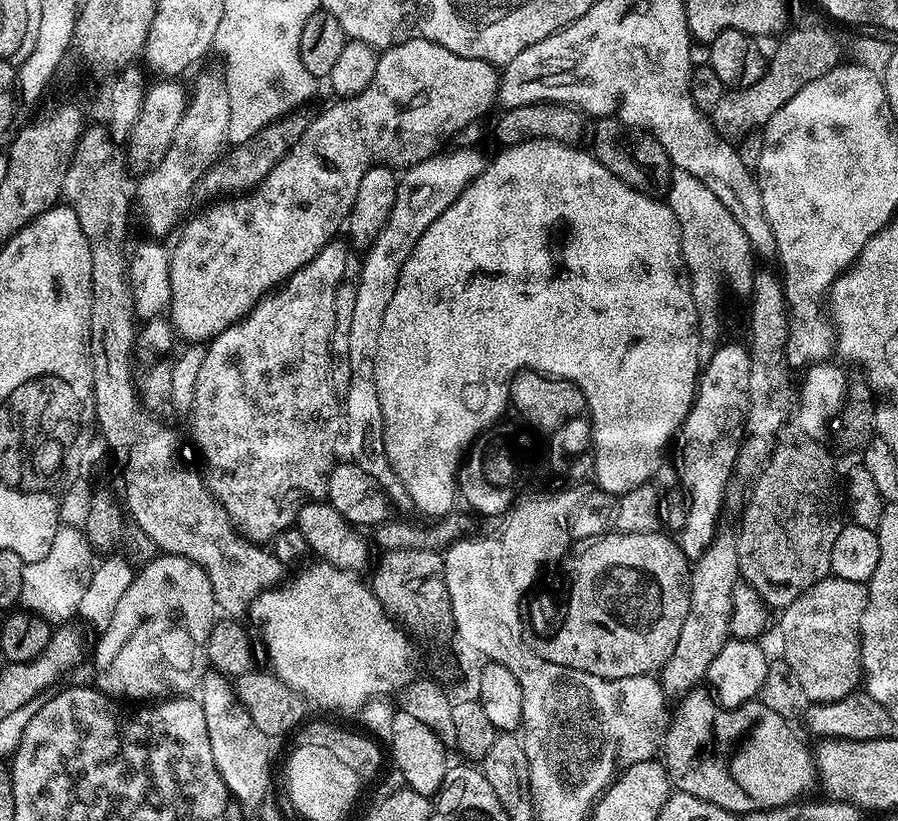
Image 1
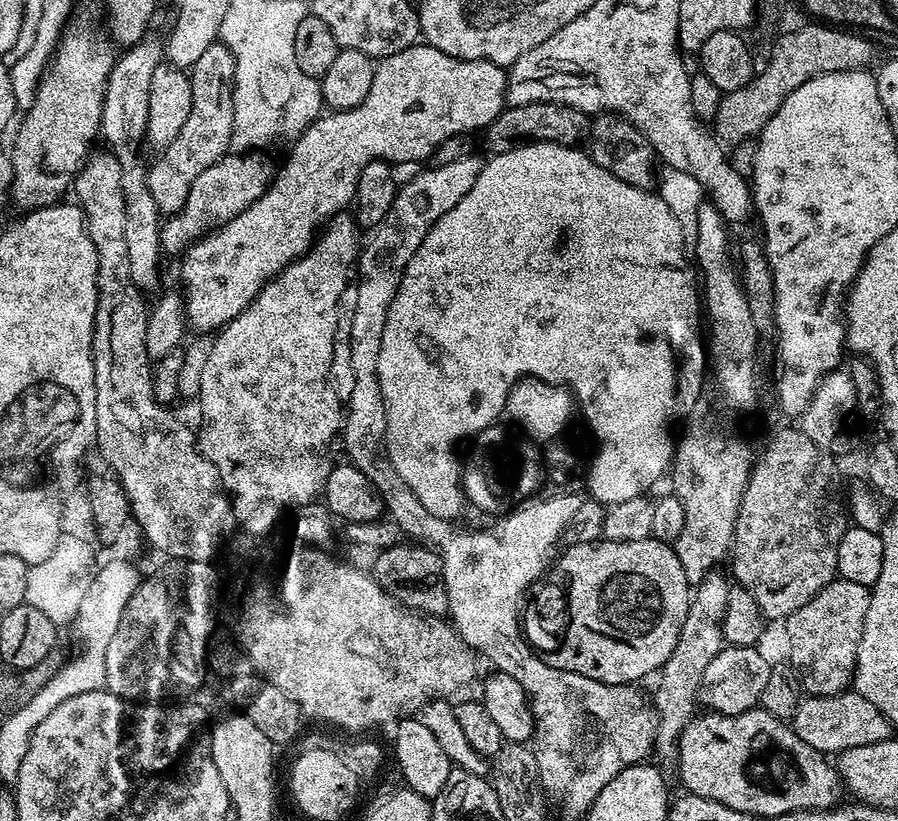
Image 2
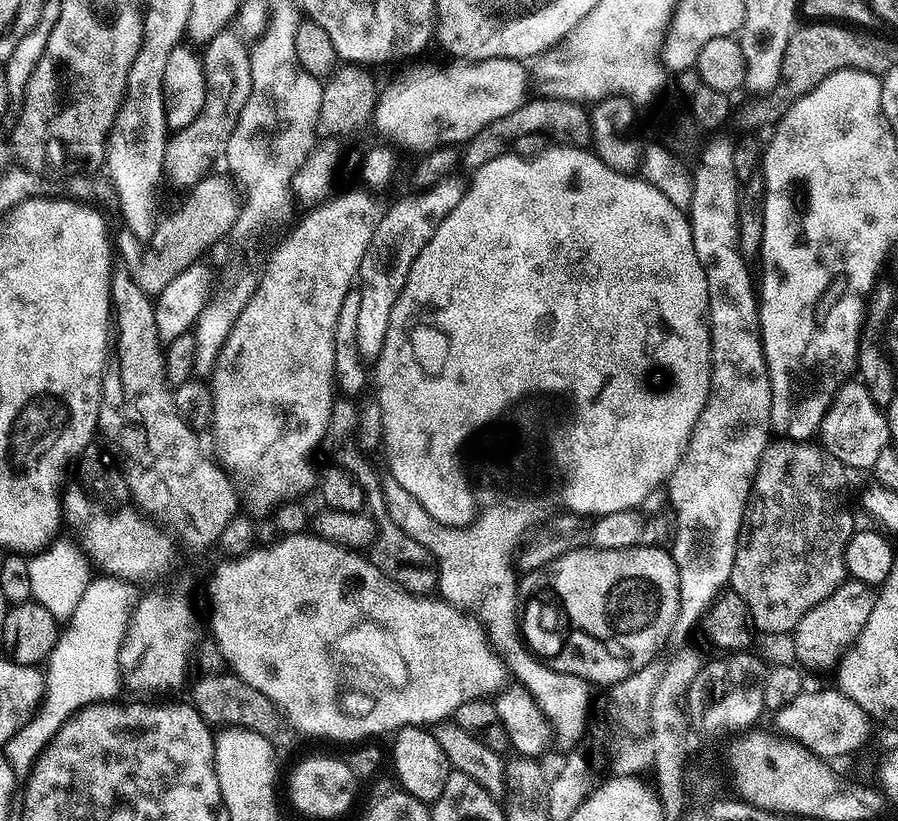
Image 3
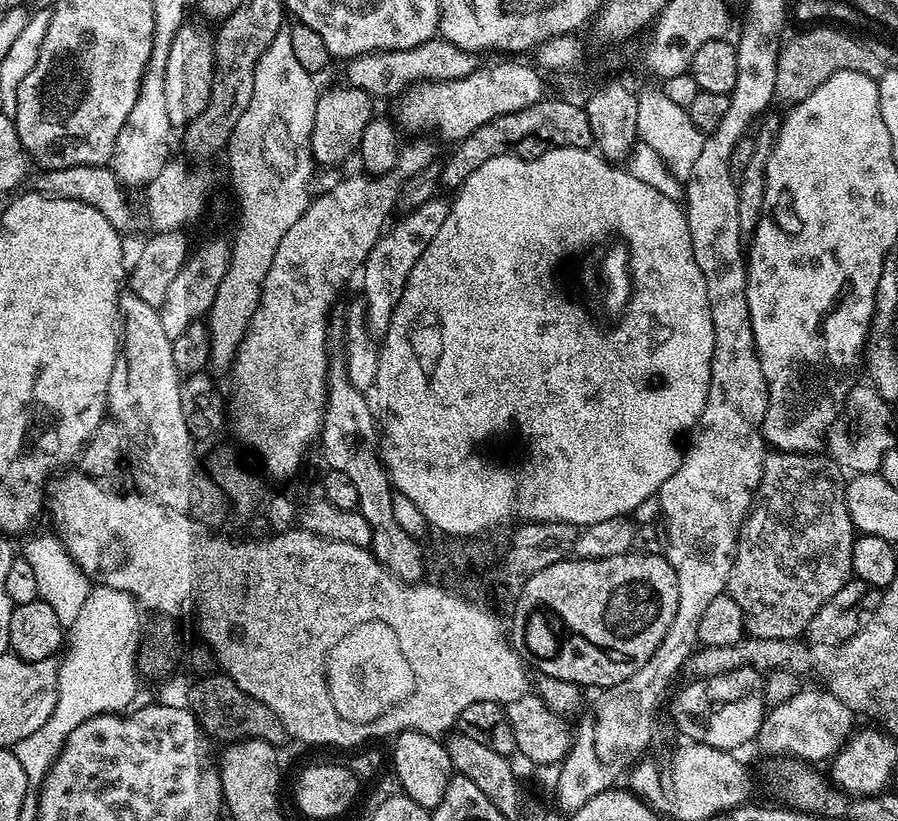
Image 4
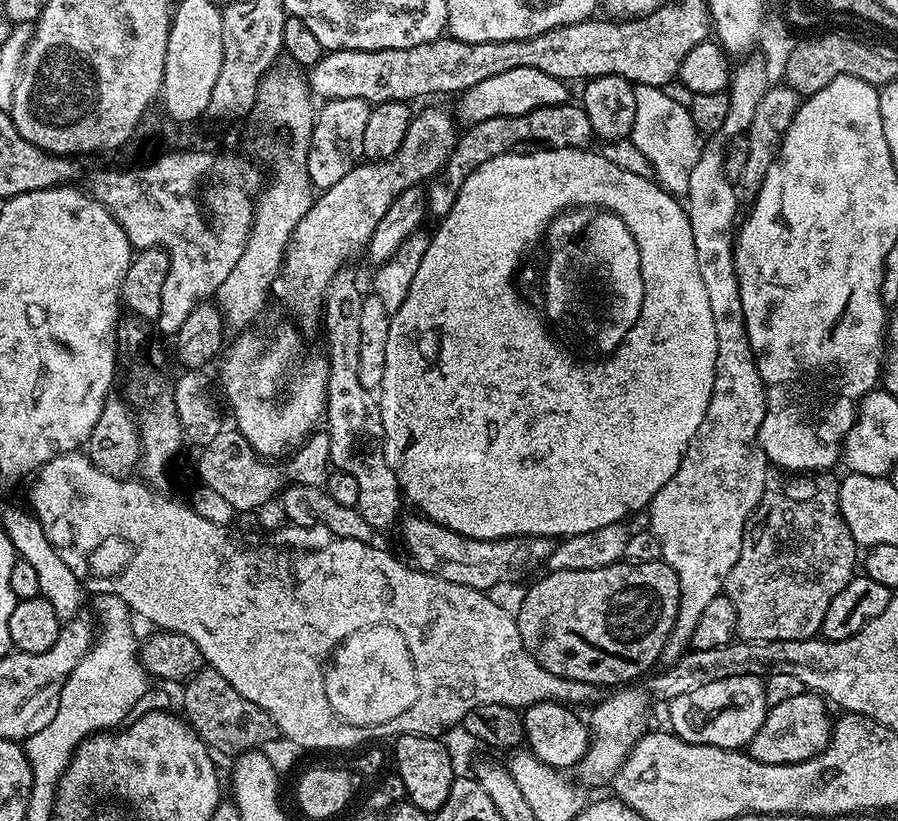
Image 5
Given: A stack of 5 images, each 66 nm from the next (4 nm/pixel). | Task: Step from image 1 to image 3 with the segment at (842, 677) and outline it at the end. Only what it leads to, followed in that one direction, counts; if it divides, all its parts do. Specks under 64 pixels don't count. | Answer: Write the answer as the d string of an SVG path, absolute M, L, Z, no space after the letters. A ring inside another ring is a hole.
M851 578L845 579L844 583L838 586L838 590L830 594L830 598L818 602L814 610L806 610L798 626L792 629L790 648L795 659L805 669L835 669L839 665L841 656L851 648L858 634L866 626L866 618L870 618L870 610L874 610L875 601L873 589L869 585Z

